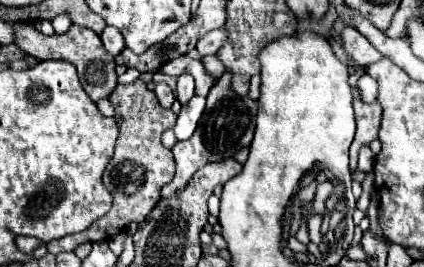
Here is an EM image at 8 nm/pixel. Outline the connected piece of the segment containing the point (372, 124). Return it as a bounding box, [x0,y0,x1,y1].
[350,88,382,172]

